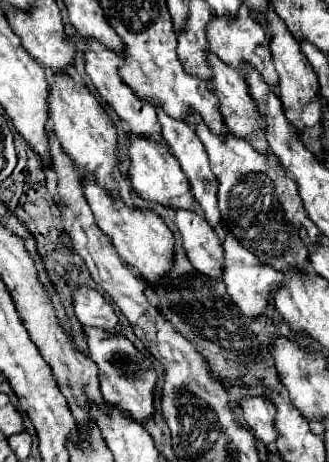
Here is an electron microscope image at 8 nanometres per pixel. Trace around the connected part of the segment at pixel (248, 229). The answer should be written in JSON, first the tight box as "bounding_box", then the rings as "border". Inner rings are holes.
{"bounding_box":[193,119,311,273],"border":[[[201,119],[193,121],[197,125],[197,137],[207,149],[211,169],[219,179],[217,197],[223,223],[247,251],[261,259],[261,263],[269,263],[283,273],[287,271],[287,267],[305,271],[309,253],[303,239],[299,237],[299,229],[305,223],[305,229],[309,231],[311,223],[307,221],[307,215],[303,211],[303,201],[299,197],[295,179],[287,177],[275,155],[267,157],[255,151],[249,141],[233,137],[231,133],[227,133],[223,139],[217,139],[217,135],[213,135],[209,127],[201,123]]]}

